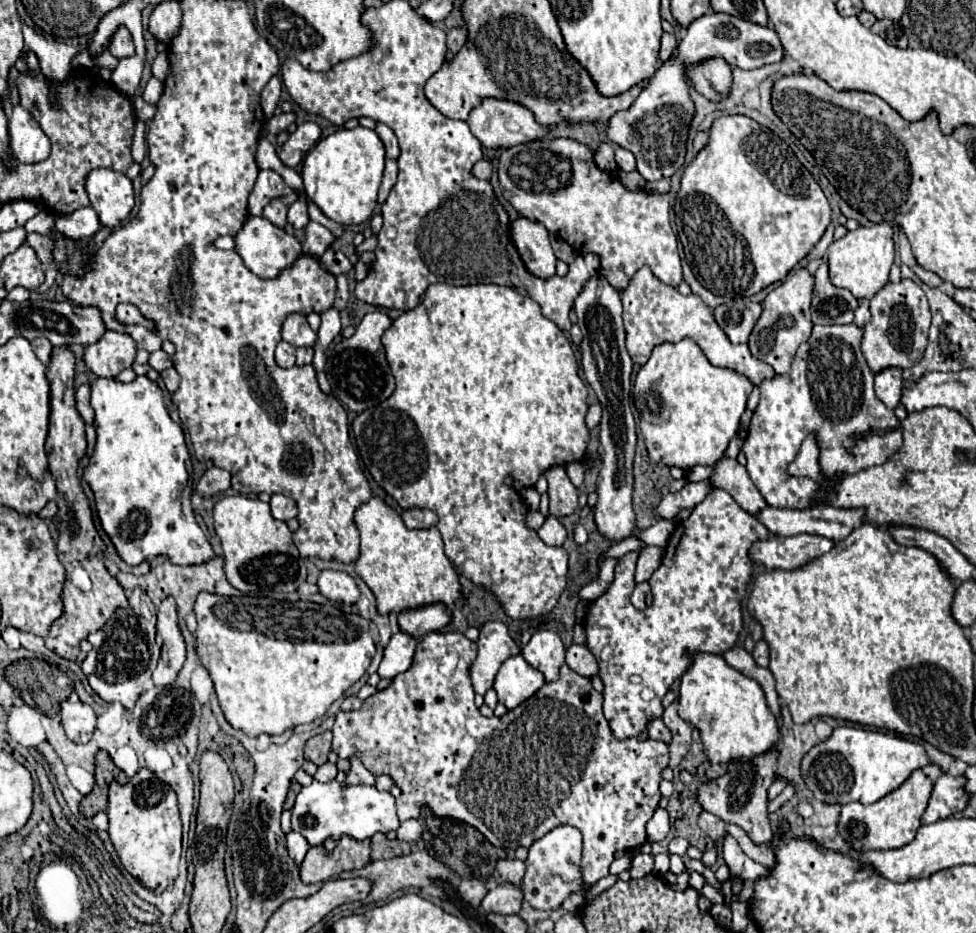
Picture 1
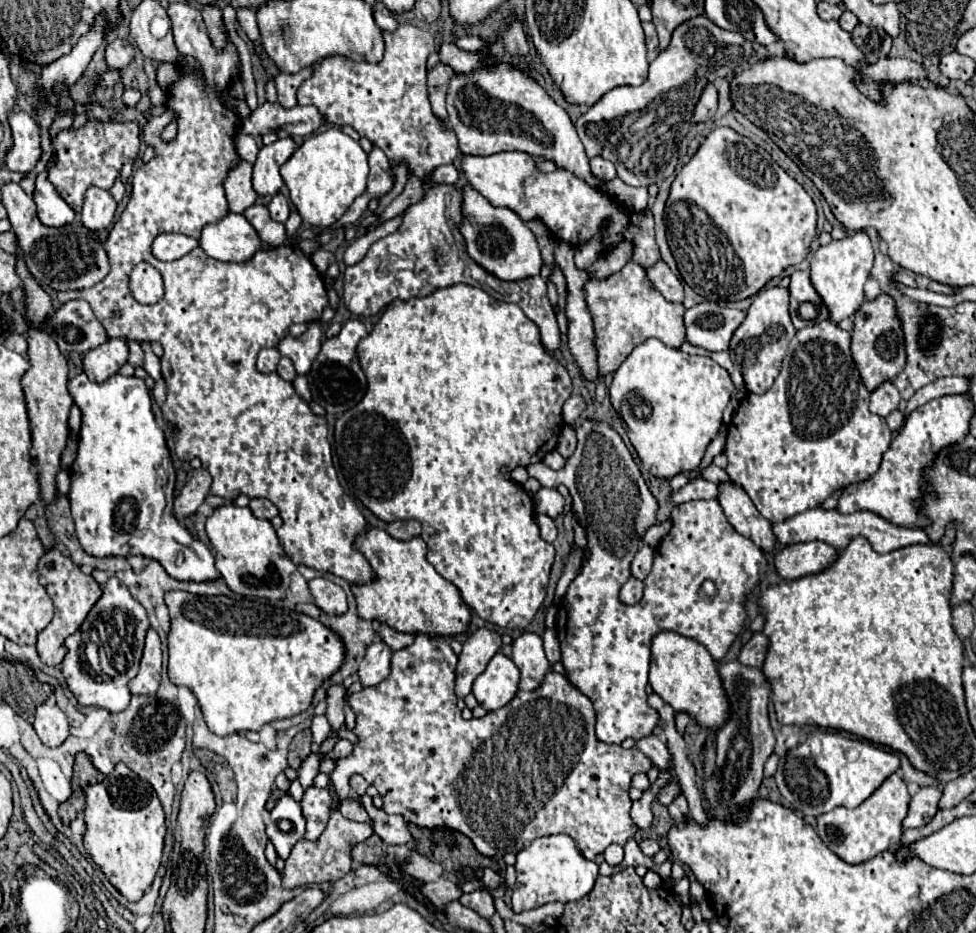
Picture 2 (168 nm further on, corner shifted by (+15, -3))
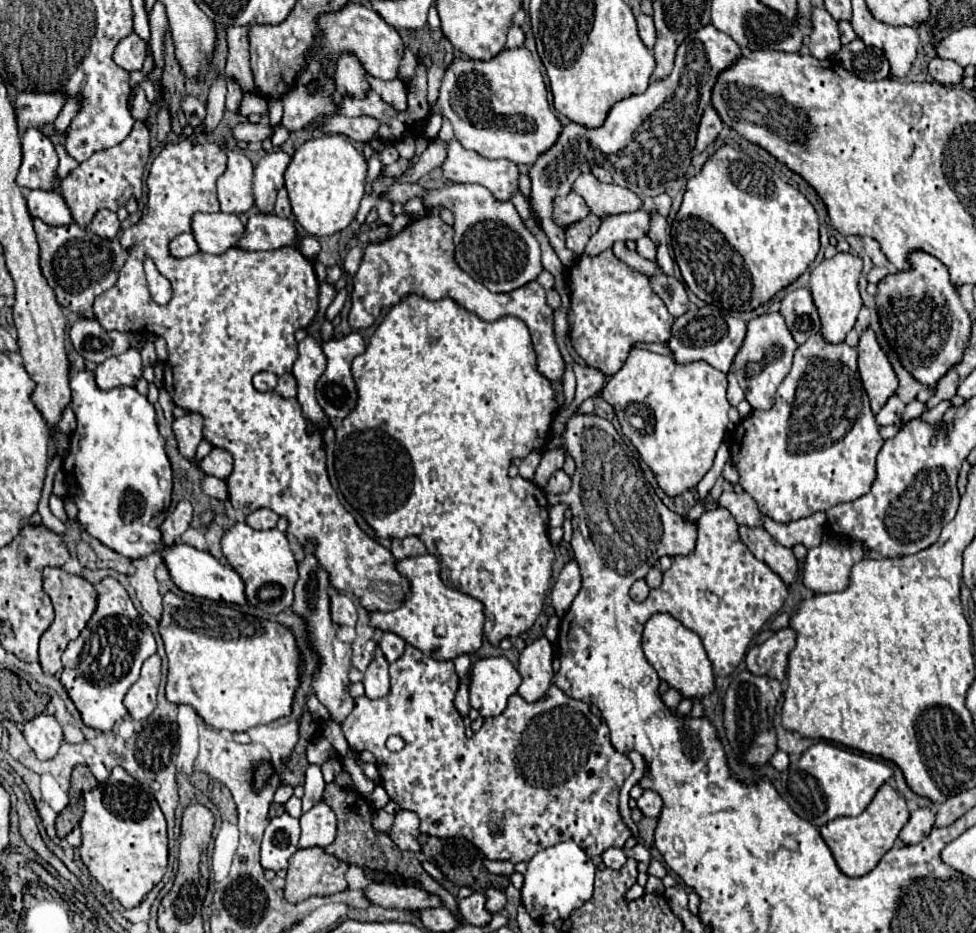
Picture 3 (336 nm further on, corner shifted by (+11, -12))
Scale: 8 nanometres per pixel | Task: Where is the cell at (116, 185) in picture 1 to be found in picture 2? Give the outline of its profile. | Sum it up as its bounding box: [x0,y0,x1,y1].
[81,187,117,231]

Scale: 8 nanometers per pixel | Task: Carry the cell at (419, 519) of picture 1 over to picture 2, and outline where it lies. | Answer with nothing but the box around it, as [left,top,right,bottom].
[387,519,421,539]

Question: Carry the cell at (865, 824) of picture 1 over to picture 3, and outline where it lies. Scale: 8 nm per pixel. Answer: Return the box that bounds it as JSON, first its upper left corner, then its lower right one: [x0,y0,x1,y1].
[821,784,909,876]

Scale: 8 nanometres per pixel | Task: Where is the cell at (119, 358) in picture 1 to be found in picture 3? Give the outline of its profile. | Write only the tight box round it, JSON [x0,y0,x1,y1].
[97,348,143,390]

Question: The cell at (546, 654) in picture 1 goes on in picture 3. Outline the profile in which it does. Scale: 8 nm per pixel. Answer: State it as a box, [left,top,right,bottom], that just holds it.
[517,638,553,702]

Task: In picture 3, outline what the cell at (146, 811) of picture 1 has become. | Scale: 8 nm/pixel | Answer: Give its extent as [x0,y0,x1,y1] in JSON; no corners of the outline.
[81,766,168,908]

